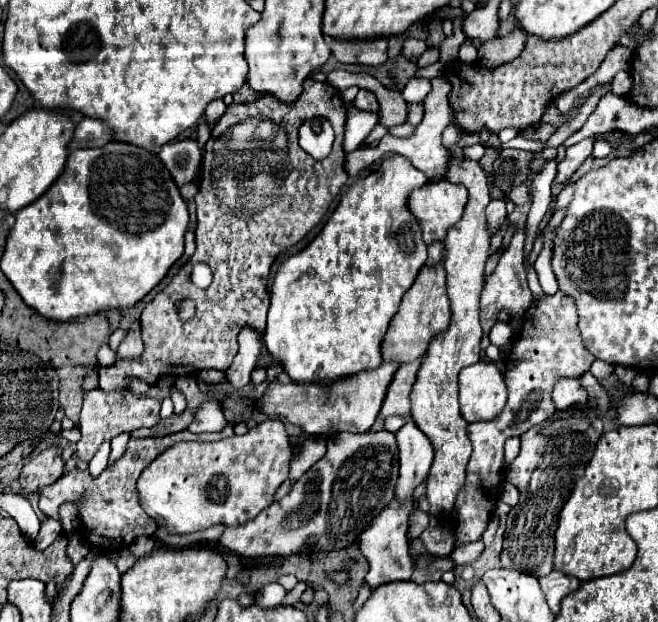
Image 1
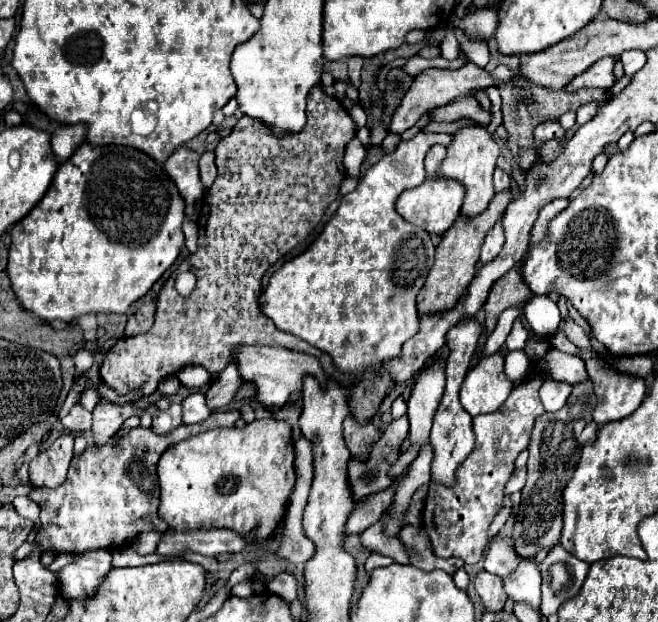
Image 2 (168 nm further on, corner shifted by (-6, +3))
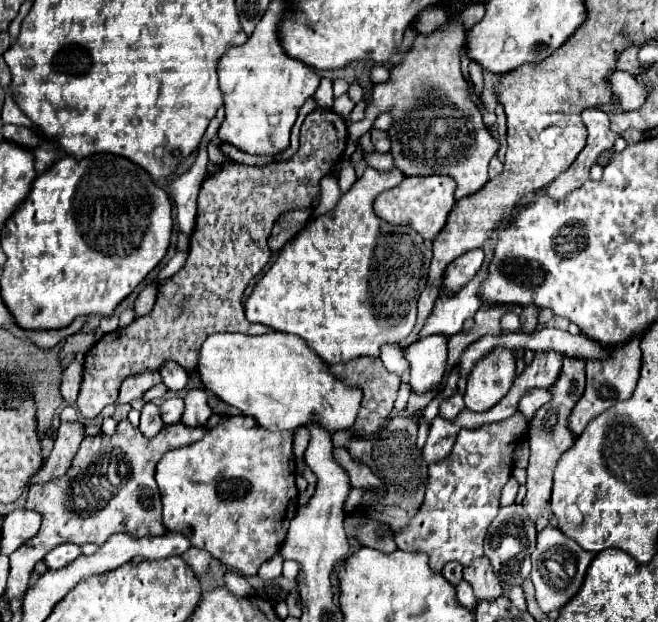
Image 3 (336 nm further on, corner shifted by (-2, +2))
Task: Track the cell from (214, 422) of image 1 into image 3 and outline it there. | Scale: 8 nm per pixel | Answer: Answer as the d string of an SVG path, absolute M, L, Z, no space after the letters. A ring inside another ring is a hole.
M170 398L160 406L164 424L178 424L184 414L184 400L182 398Z

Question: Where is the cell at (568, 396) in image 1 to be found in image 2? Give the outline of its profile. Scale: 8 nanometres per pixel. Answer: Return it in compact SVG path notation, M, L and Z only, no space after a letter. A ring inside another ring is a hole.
M544 381L540 387L540 401L546 411L558 411L558 409L562 409L570 391L572 391L572 385L568 385L568 383Z

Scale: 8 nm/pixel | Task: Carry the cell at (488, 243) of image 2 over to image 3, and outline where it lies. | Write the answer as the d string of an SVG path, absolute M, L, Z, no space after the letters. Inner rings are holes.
M474 248L470 252L462 254L460 258L456 258L444 274L444 288L454 290L454 292L460 290L480 270L482 262L484 262L482 248Z

